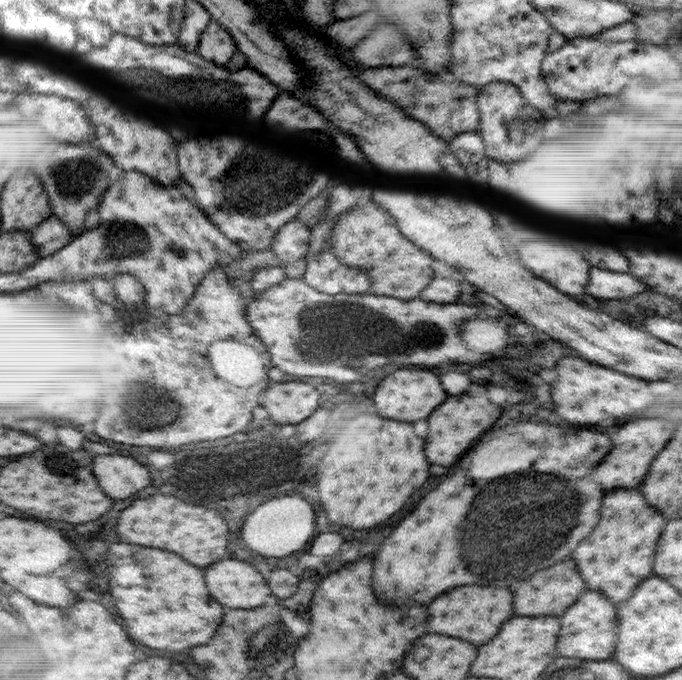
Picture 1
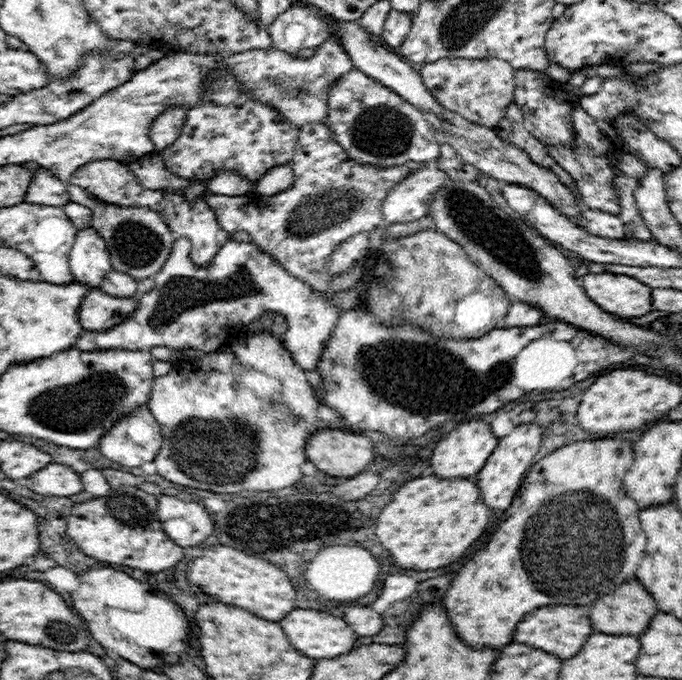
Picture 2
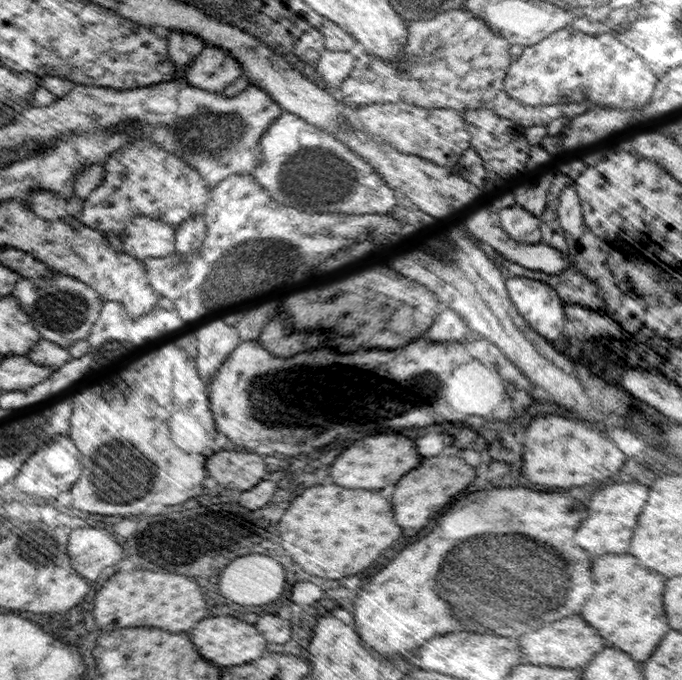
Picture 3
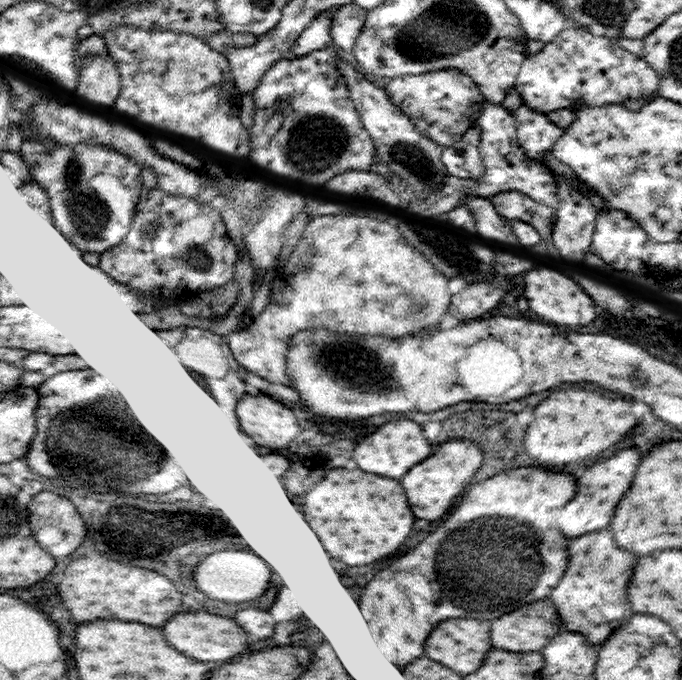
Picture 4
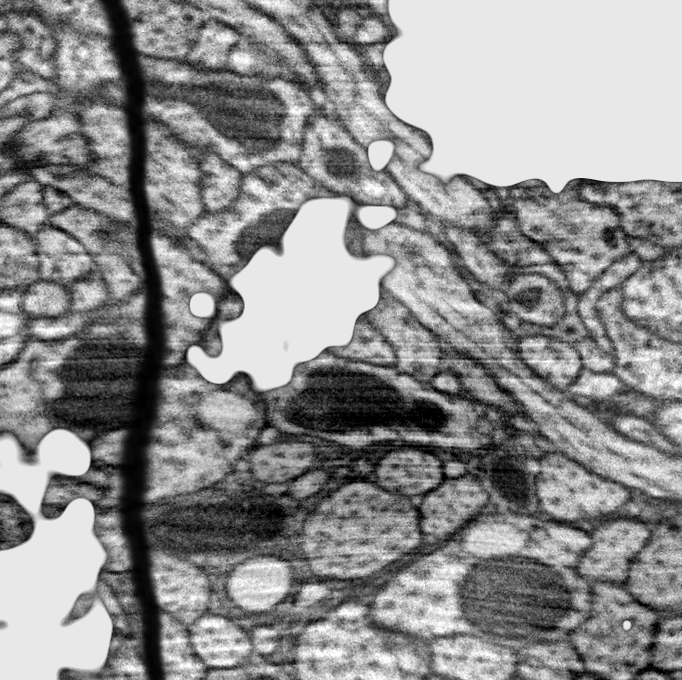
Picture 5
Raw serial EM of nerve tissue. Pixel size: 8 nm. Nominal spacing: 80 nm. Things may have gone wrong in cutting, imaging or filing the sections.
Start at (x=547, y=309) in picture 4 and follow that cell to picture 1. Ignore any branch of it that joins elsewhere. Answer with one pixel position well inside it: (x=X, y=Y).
(x=568, y=271)

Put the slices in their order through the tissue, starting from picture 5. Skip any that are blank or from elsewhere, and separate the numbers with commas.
5, 1, 3, 2, 4

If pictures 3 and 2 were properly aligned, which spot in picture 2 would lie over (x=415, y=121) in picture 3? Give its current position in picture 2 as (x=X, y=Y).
(x=463, y=76)

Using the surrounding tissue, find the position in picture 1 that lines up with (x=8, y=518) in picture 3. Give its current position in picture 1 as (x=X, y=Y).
(x=29, y=437)

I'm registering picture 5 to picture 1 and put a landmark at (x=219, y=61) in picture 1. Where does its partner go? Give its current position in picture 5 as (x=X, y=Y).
(x=251, y=68)

